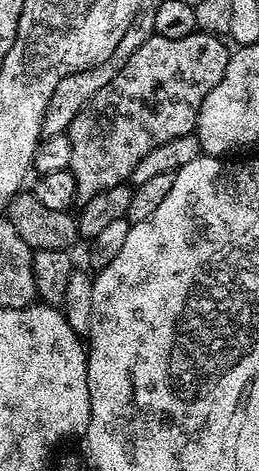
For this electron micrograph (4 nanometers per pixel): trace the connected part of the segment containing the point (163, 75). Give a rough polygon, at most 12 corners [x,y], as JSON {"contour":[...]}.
{"contour":[[147,38],[71,122],[78,201],[190,135],[230,45]]}

